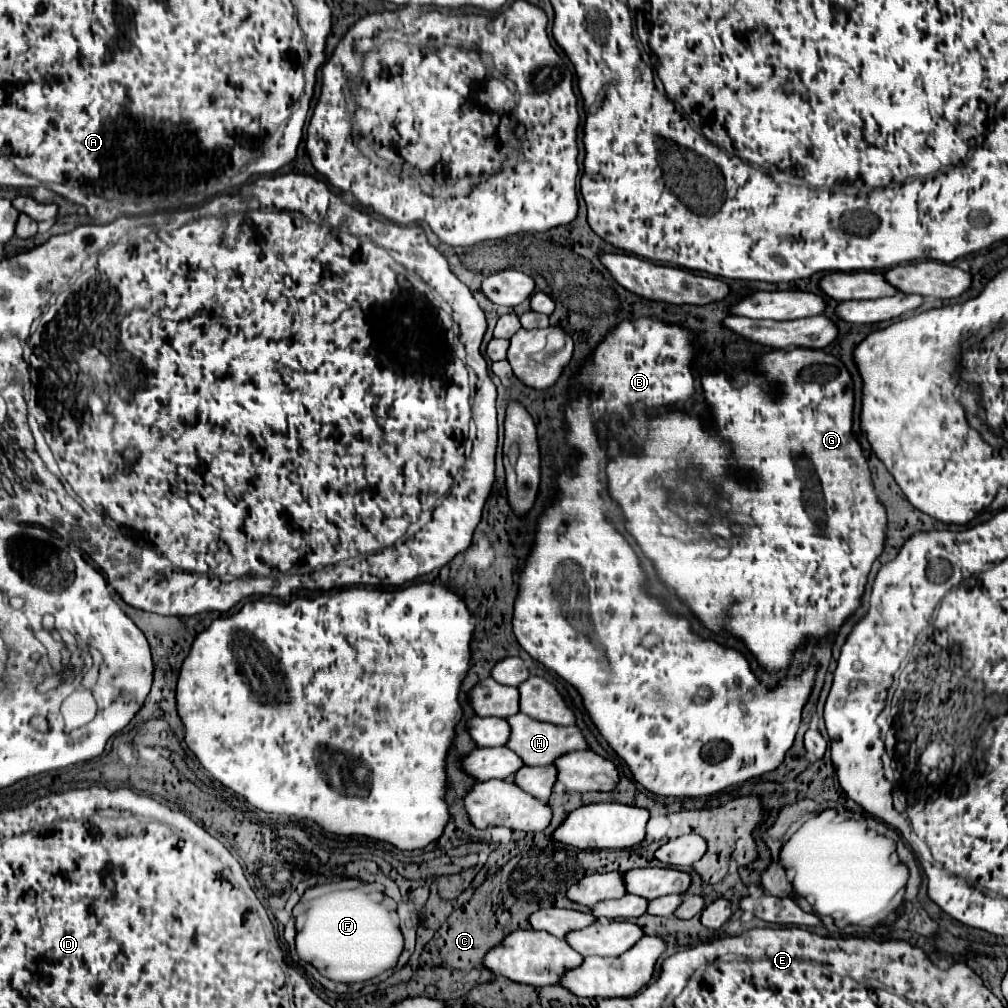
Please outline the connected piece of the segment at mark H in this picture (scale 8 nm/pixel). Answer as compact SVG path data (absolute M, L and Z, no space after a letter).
M517 713L513 717L507 719L509 725L513 725L513 737L509 739L509 749L513 749L523 761L529 766L549 766L555 763L555 759L559 759L565 753L571 751L581 751L581 749L589 749L589 743L585 741L585 735L579 727L559 727L553 723L543 723L537 721L525 713Z

